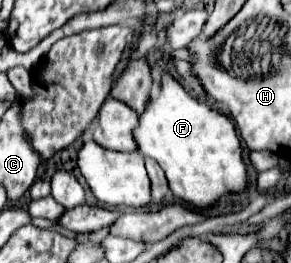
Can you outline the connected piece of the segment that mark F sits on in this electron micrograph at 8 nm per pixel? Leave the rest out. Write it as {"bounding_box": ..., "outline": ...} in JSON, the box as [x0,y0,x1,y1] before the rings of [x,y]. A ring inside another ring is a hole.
{"bounding_box":[134,75,248,209],"outline":[[[162,75],[160,95],[158,99],[150,99],[146,111],[140,115],[140,123],[138,123],[138,129],[134,131],[134,137],[138,139],[138,147],[142,155],[152,157],[164,169],[172,193],[178,199],[198,209],[212,207],[220,197],[230,193],[242,193],[248,187],[248,171],[242,161],[242,145],[236,135],[236,127],[232,119],[220,113],[218,109],[210,105],[202,105],[194,97],[190,97],[184,91],[184,87],[170,75]]]}

